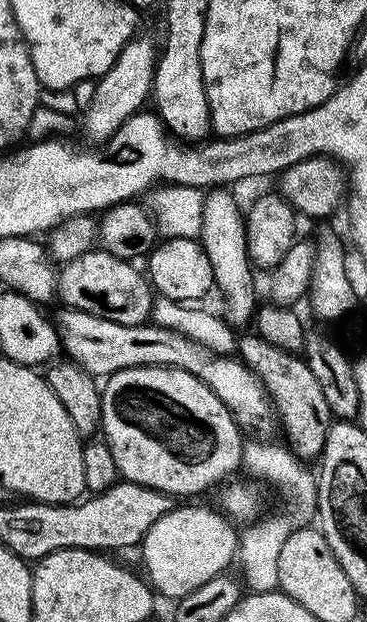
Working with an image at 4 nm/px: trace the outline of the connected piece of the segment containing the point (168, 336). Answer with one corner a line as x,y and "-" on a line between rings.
64,307
61,310
58,332
63,352
74,364
81,365
87,373
97,379
107,379
119,369
166,365
193,373
205,385
209,385
217,397
226,399
226,403
230,403
230,406
265,405
269,401
261,385
240,385
240,389
232,385
236,377
244,381
247,365
231,356
213,353
211,349
206,349
197,341
175,333
173,329
163,329
161,325
155,323
123,325
71,307

